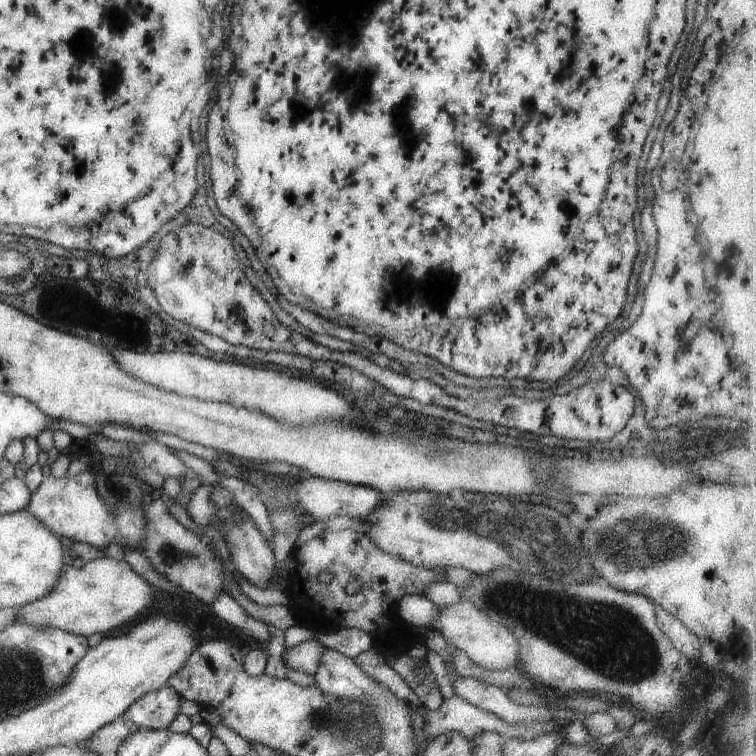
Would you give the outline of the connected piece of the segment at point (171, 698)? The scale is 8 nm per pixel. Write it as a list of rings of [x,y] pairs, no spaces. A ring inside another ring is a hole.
[[[163,685],[135,699],[124,714],[137,727],[167,729],[173,733],[188,733],[190,720],[178,711],[181,697],[172,687]]]

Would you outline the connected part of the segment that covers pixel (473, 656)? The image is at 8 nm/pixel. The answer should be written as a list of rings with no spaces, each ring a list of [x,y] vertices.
[[[459,600],[438,608],[432,620],[432,628],[439,632],[445,642],[464,652],[477,666],[490,671],[504,671],[517,667],[518,646],[515,637],[503,625],[493,623],[481,614],[469,601]]]

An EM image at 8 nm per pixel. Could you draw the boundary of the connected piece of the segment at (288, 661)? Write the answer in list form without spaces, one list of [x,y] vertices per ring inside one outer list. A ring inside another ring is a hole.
[[[305,640],[283,650],[284,666],[289,670],[313,674],[318,666],[323,646],[316,640]]]

